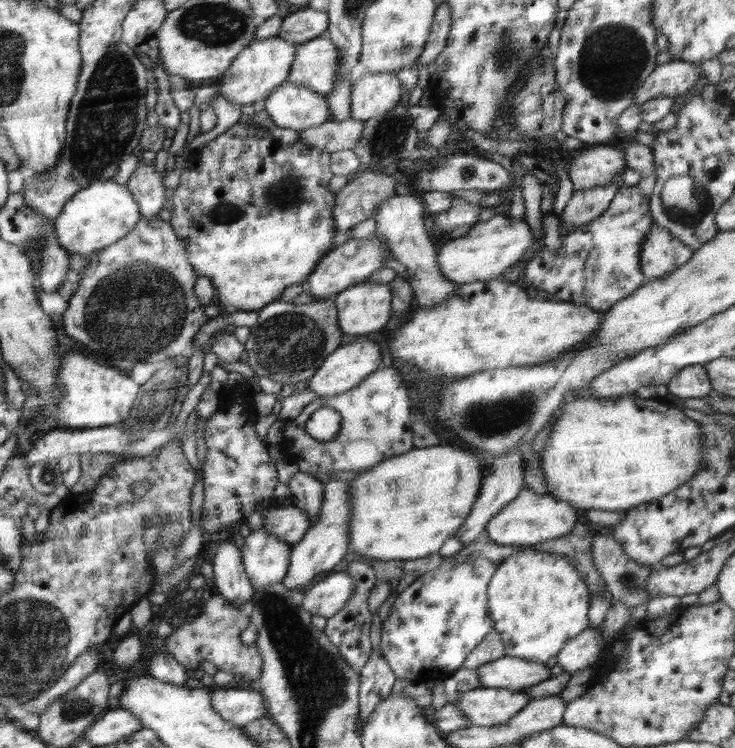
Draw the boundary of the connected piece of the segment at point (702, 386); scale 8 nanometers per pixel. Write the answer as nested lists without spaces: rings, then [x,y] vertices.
[[[702,364],[686,366],[670,380],[667,388],[670,393],[680,398],[703,398],[714,392]]]

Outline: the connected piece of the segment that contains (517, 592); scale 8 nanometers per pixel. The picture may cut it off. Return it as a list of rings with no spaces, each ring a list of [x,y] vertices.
[[[516,549],[497,567],[487,588],[488,610],[506,655],[546,663],[572,637],[588,629],[588,585],[566,559],[538,549]]]

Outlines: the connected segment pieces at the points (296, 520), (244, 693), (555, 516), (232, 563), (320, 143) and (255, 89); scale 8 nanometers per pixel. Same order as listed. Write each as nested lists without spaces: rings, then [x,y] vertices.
[[[294,504],[272,508],[265,512],[263,519],[264,531],[284,539],[288,544],[296,544],[310,528],[310,519]]]
[[[254,686],[254,690],[213,690],[212,707],[215,708],[223,720],[236,725],[246,725],[267,715],[266,701],[261,691]]]
[[[524,488],[486,524],[482,538],[501,545],[535,545],[538,542],[560,538],[566,536],[579,522],[576,511],[566,501],[556,499],[547,493],[540,494]]]
[[[231,535],[231,540],[217,542],[215,550],[215,559],[212,562],[214,584],[230,603],[238,607],[247,607],[254,589],[244,571],[240,547],[236,546]]]
[[[352,117],[340,122],[331,120],[314,128],[298,130],[301,142],[330,153],[354,148],[356,142],[362,138],[362,132],[364,121]]]
[[[279,37],[266,38],[250,43],[239,56],[234,58],[227,72],[222,74],[219,94],[228,101],[242,104],[252,104],[266,98],[272,90],[288,81],[292,62],[296,58],[297,44]]]

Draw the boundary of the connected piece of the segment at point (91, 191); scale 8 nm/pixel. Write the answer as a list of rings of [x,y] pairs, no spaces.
[[[112,178],[93,182],[80,192],[76,192],[55,219],[54,228],[58,243],[68,253],[72,251],[84,259],[90,259],[90,254],[96,250],[111,246],[129,234],[140,217],[140,209],[132,197],[132,191]]]

